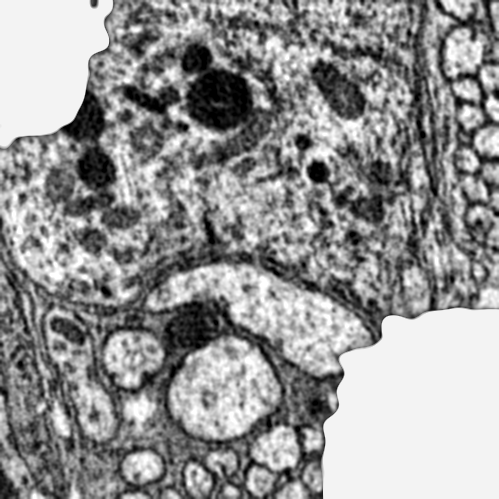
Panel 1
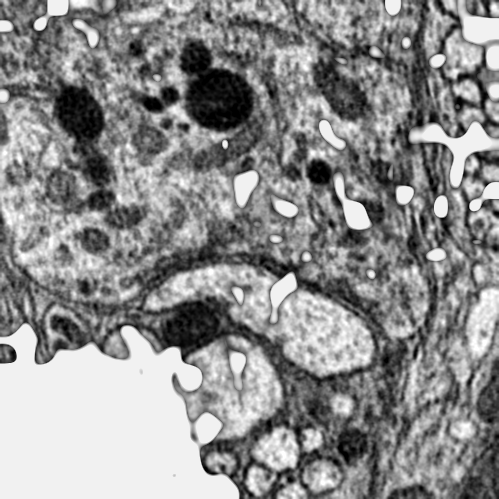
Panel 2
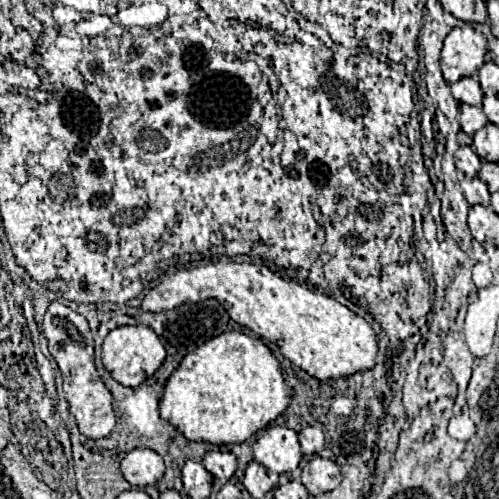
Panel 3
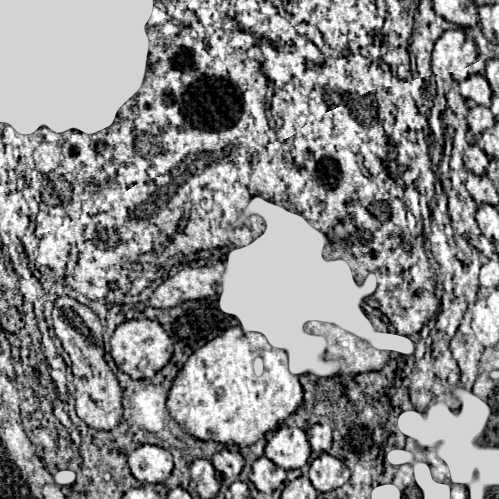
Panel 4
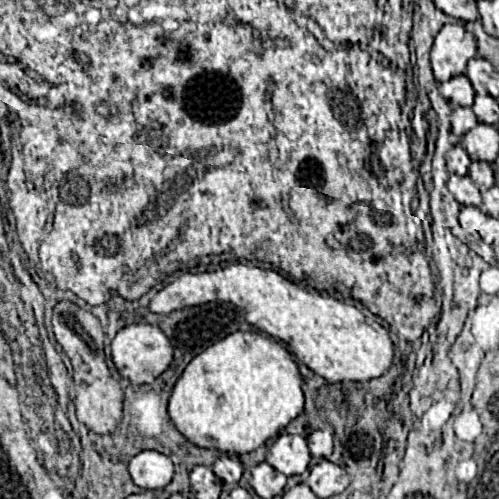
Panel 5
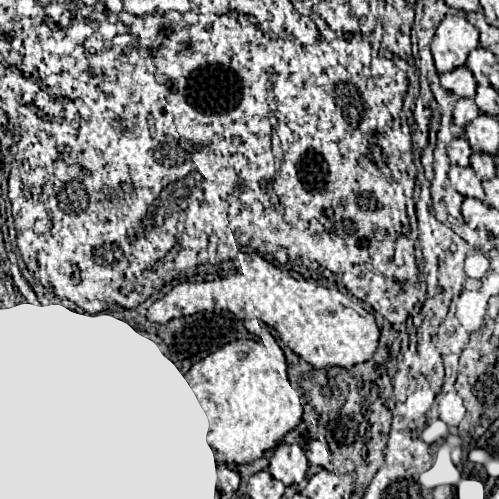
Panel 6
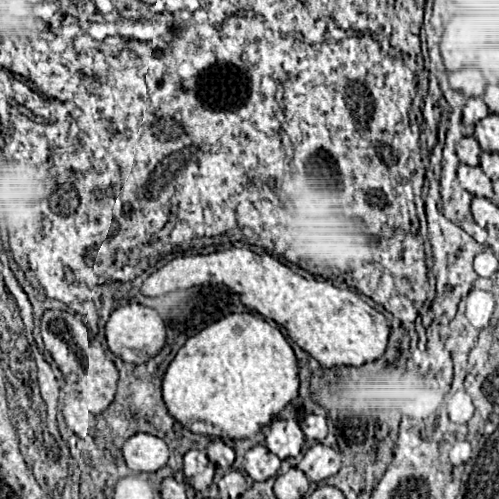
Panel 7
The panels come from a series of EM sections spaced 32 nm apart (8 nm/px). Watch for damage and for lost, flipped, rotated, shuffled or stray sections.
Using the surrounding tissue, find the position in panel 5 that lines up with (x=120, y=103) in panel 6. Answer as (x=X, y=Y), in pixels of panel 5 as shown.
(x=104, y=88)

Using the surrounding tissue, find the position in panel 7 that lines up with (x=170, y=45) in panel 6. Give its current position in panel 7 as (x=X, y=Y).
(x=179, y=43)

